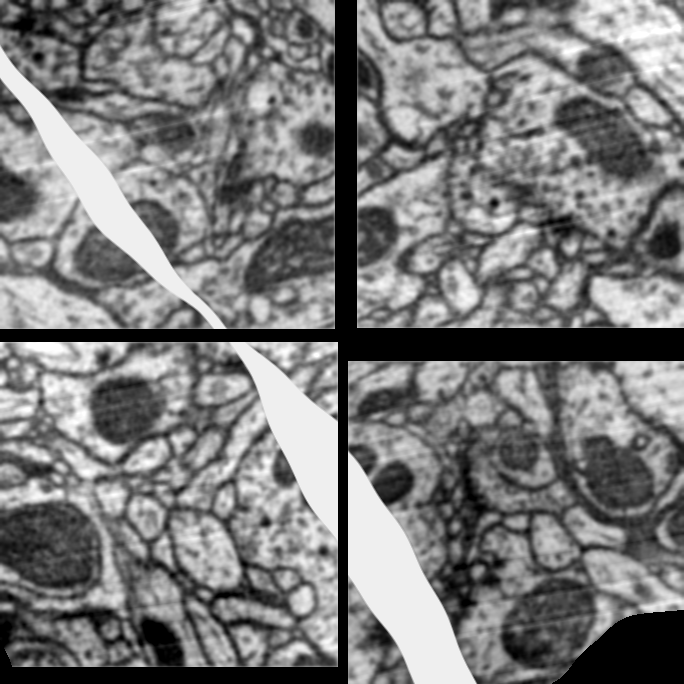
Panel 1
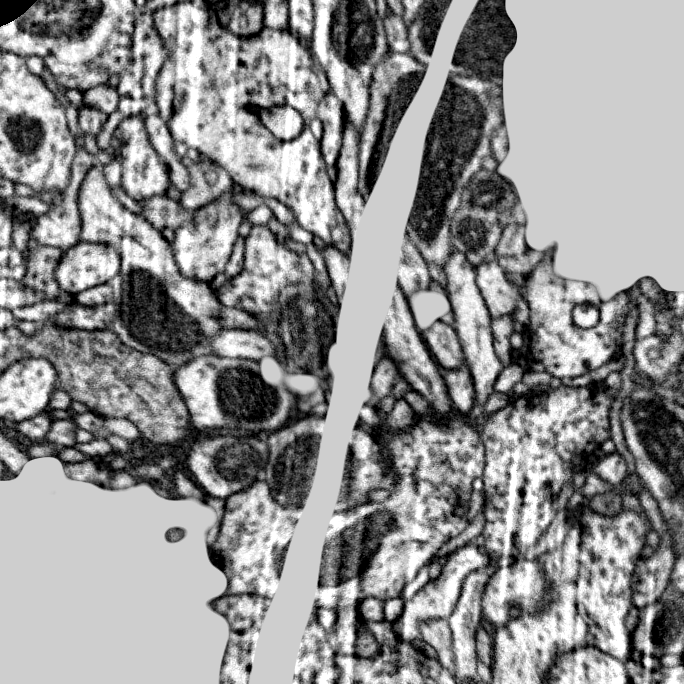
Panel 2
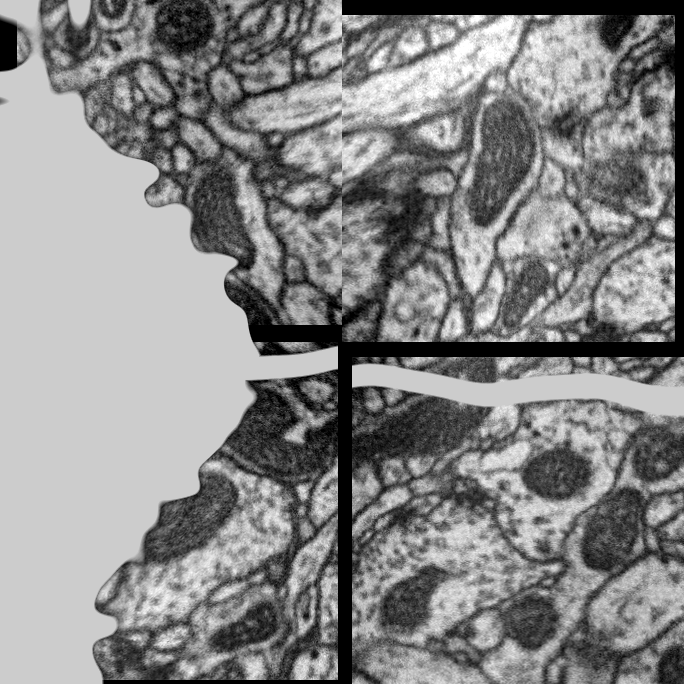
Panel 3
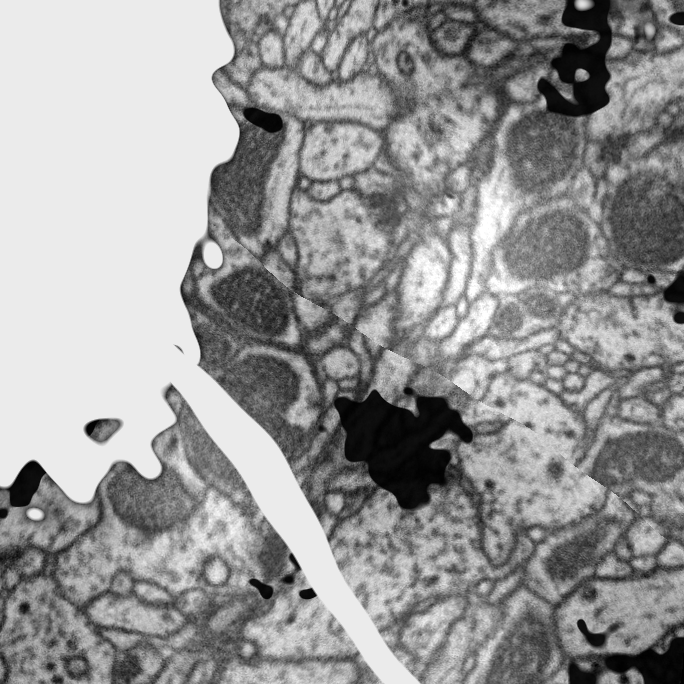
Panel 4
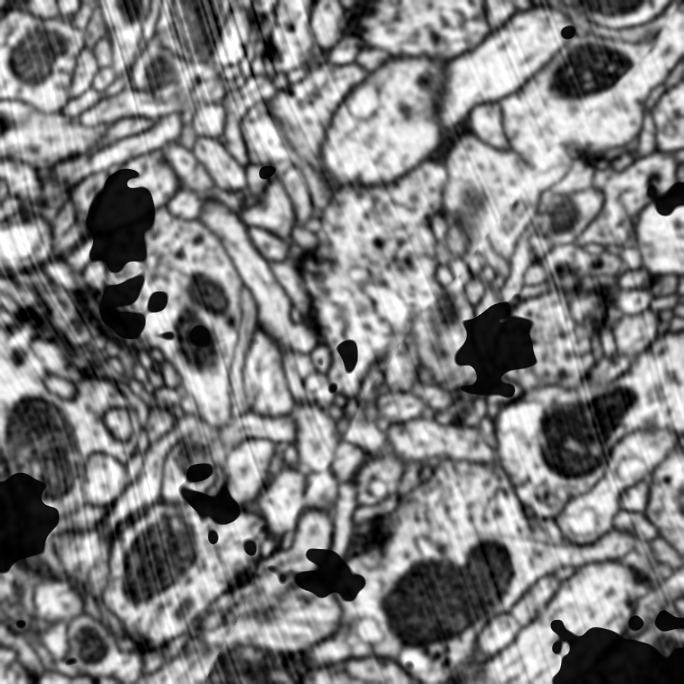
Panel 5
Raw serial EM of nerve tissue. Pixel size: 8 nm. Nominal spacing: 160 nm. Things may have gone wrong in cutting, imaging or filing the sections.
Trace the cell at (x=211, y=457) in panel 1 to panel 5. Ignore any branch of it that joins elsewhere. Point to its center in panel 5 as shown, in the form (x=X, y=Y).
(x=227, y=175)

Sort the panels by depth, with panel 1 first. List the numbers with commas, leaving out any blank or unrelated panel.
1, 5, 3, 4, 2

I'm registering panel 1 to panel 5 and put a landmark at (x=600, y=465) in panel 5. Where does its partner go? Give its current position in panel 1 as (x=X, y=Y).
(x=416, y=45)

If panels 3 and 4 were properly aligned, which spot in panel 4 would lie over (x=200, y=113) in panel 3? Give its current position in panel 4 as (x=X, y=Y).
(x=256, y=87)

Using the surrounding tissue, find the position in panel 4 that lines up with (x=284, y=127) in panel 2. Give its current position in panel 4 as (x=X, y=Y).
(x=434, y=135)

